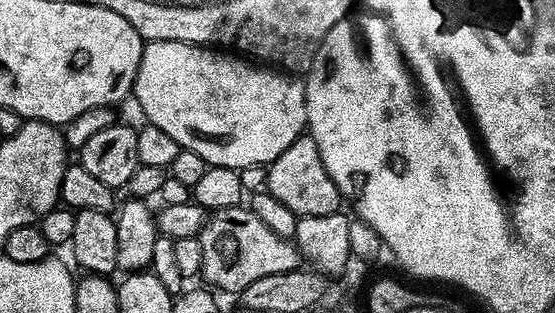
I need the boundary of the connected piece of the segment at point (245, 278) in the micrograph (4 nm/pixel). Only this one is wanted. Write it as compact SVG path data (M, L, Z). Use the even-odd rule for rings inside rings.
M242 204L228 209L214 210L200 228L198 239L201 267L203 268L202 280L207 280L208 286L216 285L216 287L211 286L216 290L224 289L225 292L232 293L232 295L242 293L245 287L249 287L249 283L262 279L264 275L277 275L277 271L293 271L300 268L301 265L301 254L294 240L281 238L273 231L269 231L269 227L265 227L265 223L261 223L261 219L257 219L257 215L253 215L251 208L244 207Z

